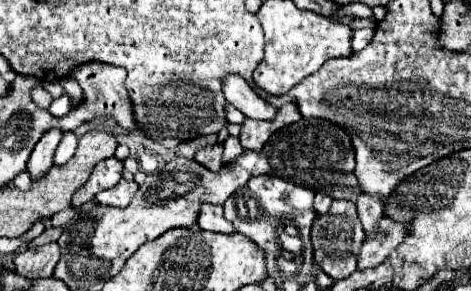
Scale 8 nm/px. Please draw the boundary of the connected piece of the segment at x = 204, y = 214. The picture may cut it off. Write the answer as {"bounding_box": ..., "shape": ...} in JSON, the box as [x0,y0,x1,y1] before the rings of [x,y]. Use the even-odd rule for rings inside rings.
{"bounding_box":[198,203,236,233],"shape":[[[210,203],[202,205],[198,225],[200,225],[200,229],[214,231],[214,233],[236,233],[236,227],[224,219],[220,205],[210,205]]]}

